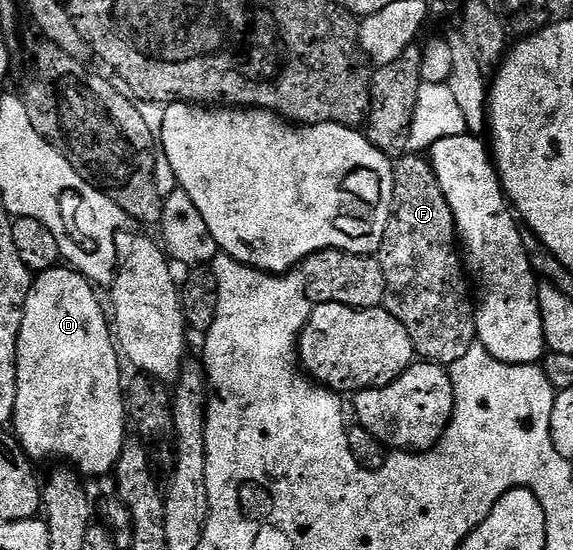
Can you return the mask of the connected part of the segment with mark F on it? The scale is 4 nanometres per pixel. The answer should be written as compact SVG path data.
M410 152L397 159L394 167L394 208L382 249L377 251L376 257L386 281L388 297L384 303L385 309L394 314L404 328L408 328L414 353L419 359L449 368L456 360L460 360L460 356L464 356L464 352L473 348L478 332L476 302L470 299L471 283L460 253L458 227L454 225L452 208L436 180L436 172L421 153Z

